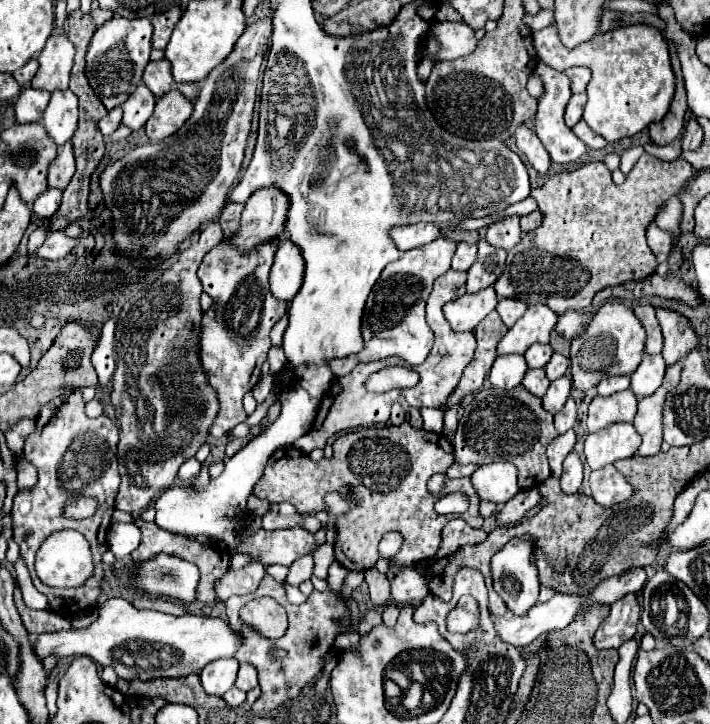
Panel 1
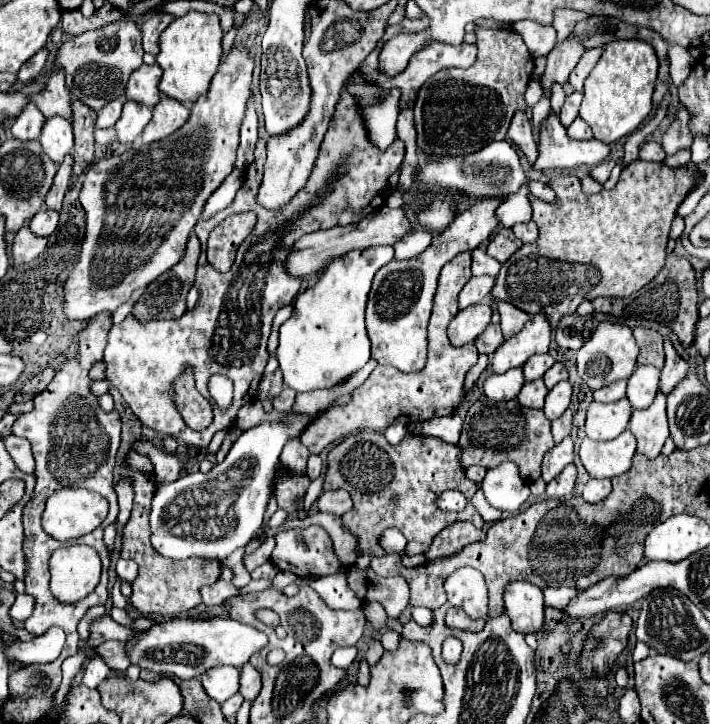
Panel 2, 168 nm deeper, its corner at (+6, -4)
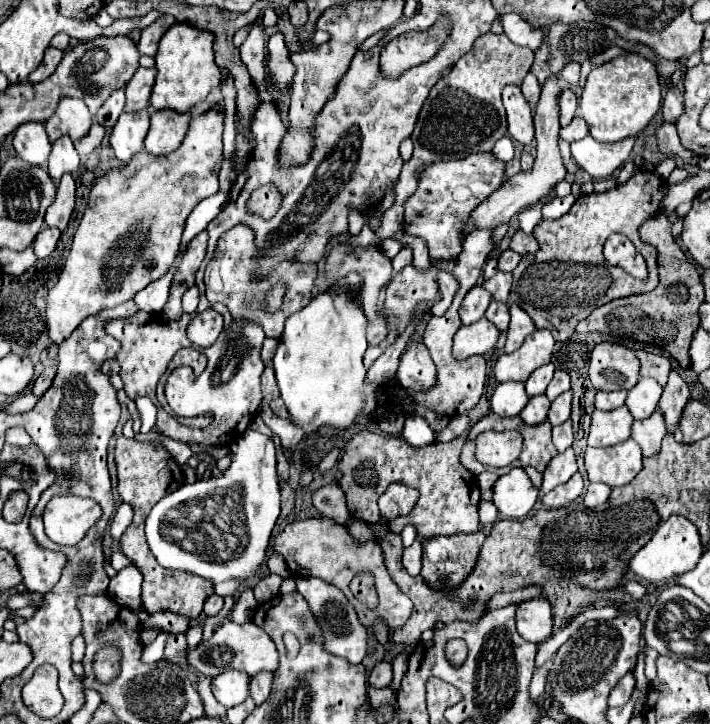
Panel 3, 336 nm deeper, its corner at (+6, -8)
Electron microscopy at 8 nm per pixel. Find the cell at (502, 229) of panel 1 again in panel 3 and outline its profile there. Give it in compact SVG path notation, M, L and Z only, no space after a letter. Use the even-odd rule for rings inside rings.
M507 248L505 252L501 252L499 256L499 270L505 270L505 272L511 272L517 264L519 264L521 256L517 252L513 252L511 248Z

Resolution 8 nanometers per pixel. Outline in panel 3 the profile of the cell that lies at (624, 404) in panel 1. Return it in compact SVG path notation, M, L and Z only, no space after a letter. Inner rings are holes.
M627 406L603 412L595 410L591 414L591 430L587 436L589 446L615 446L631 436L633 416Z

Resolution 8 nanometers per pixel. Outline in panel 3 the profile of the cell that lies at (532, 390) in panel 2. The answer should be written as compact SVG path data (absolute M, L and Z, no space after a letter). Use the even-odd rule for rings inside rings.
M539 394L539 396L533 396L529 398L529 402L525 404L525 408L521 410L521 418L527 422L527 424L539 424L539 422L545 422L547 420L547 410L549 410L549 400L545 394Z

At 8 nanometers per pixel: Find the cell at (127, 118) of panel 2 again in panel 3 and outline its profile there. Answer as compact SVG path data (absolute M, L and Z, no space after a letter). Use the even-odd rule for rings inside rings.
M149 110L123 112L111 130L111 148L121 162L129 162L137 152L143 150L143 140L149 130Z

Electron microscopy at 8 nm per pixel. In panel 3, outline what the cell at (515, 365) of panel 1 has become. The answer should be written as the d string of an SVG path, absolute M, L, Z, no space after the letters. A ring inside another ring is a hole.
M503 382L497 384L491 396L491 410L499 416L517 416L521 408L527 404L529 396L525 392L523 382Z

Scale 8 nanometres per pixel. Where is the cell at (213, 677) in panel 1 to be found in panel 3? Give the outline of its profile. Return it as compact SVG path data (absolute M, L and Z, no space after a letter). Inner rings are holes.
M223 672L221 676L215 676L211 682L211 690L219 704L225 708L233 708L241 704L249 696L249 676L245 672Z

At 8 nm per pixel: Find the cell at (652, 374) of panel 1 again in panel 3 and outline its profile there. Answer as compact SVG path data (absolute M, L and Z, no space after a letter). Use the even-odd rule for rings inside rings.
M641 378L639 384L627 394L627 408L631 410L635 420L647 418L657 410L657 402L661 398L663 388L653 378Z

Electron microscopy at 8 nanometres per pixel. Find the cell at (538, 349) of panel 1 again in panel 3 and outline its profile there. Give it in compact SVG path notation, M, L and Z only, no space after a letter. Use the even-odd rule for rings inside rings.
M545 364L545 366L537 368L537 370L529 376L529 380L525 382L527 394L529 394L529 396L543 394L545 388L547 388L547 384L549 384L549 380L553 378L553 372L555 372L555 366L553 366L553 364Z

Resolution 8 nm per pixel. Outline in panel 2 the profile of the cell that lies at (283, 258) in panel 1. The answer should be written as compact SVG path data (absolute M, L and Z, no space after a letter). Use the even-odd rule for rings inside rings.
M381 206L377 208L377 212L371 212L369 216L365 216L365 220L357 222L357 224L347 224L347 226L335 226L329 230L317 230L313 234L303 236L301 240L297 240L297 244L293 246L293 252L287 258L287 270L293 276L301 276L301 278L309 278L313 276L317 270L321 270L323 266L327 266L333 258L341 258L351 250L365 250L371 246L381 246L381 244L389 244L393 246L401 236L409 234L411 222L407 220L403 208L389 208L389 206Z

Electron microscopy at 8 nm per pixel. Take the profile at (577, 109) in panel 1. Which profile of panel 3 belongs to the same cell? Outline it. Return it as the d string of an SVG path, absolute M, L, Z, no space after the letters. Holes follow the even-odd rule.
M563 88L561 100L559 100L559 108L561 108L559 122L561 122L561 126L567 126L573 120L573 116L577 114L577 96L575 96L573 90Z

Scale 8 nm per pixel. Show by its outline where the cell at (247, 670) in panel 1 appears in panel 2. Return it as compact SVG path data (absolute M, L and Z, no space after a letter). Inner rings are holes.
M245 664L243 670L241 670L241 688L239 692L245 696L245 700L253 700L257 698L261 690L261 674L251 666L251 664Z

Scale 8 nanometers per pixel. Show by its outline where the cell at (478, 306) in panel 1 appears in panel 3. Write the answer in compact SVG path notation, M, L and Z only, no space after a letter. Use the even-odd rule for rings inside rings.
M483 316L481 320L461 326L453 336L453 356L465 360L473 354L485 354L497 344L499 330Z

